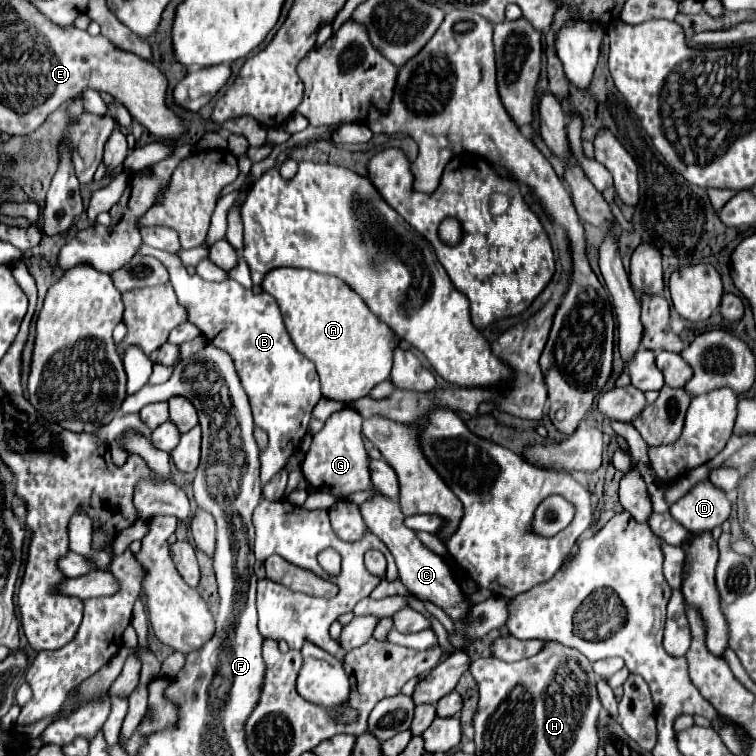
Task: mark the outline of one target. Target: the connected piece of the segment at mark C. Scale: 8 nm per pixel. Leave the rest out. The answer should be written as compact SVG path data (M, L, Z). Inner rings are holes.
M376 495L374 499L366 501L362 507L362 517L366 521L366 527L378 535L386 547L390 549L390 553L394 555L396 559L396 565L398 565L398 573L400 573L400 581L418 597L418 599L428 599L432 601L434 605L438 605L440 609L444 609L450 619L466 619L468 617L468 611L472 607L472 603L462 595L460 587L456 585L454 577L452 577L452 571L448 569L448 565L444 563L444 559L436 553L432 553L430 549L426 549L418 537L404 525L404 515L398 507L398 501L396 499L390 499L390 497L384 497L384 495Z

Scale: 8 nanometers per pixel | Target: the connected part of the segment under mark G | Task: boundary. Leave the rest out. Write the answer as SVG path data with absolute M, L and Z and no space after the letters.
M342 409L334 413L324 429L314 435L314 441L304 457L304 477L316 489L346 499L352 493L368 491L372 487L368 473L368 453L362 443L362 421L364 417L354 409Z

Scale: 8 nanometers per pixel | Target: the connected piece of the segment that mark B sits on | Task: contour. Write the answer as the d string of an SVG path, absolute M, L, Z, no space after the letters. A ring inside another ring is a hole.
M152 247L150 255L160 259L168 269L178 301L188 309L188 321L192 321L210 343L230 353L250 399L254 423L262 427L270 439L268 449L260 453L260 479L262 485L266 485L282 470L290 453L298 449L300 439L308 433L310 413L322 397L314 363L302 357L294 347L282 323L278 303L266 291L254 295L236 281L206 283L198 275L190 275L178 255Z

